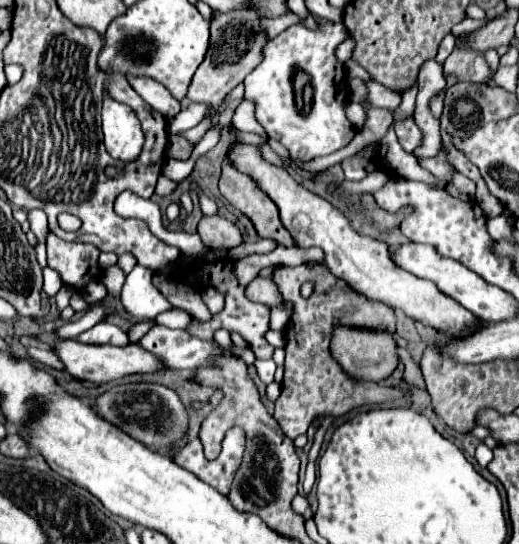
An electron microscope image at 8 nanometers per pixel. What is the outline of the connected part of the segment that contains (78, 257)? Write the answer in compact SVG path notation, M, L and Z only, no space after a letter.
M54 232L46 238L48 266L56 270L62 282L76 292L84 290L84 284L94 280L94 270L98 268L100 250L84 242L66 242L60 240Z

